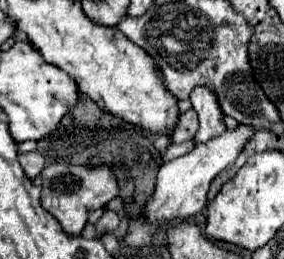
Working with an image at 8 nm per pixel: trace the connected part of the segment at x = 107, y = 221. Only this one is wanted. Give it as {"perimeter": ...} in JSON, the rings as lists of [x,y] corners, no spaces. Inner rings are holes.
{"perimeter":[[[106,210],[104,212],[104,216],[98,220],[98,224],[96,224],[96,232],[100,234],[100,232],[112,232],[112,230],[116,230],[116,226],[120,224],[120,216],[116,214],[116,212],[112,212],[112,210]]]}

